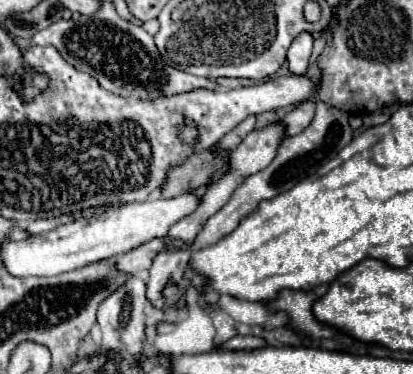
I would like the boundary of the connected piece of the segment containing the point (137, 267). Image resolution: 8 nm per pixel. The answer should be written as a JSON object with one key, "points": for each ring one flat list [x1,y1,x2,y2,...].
{"points":[[158,238,152,242,142,244,140,248,122,254,120,258,116,258,116,270,126,272,126,274,142,274,150,268,154,254,158,254,164,248,166,238]]}

